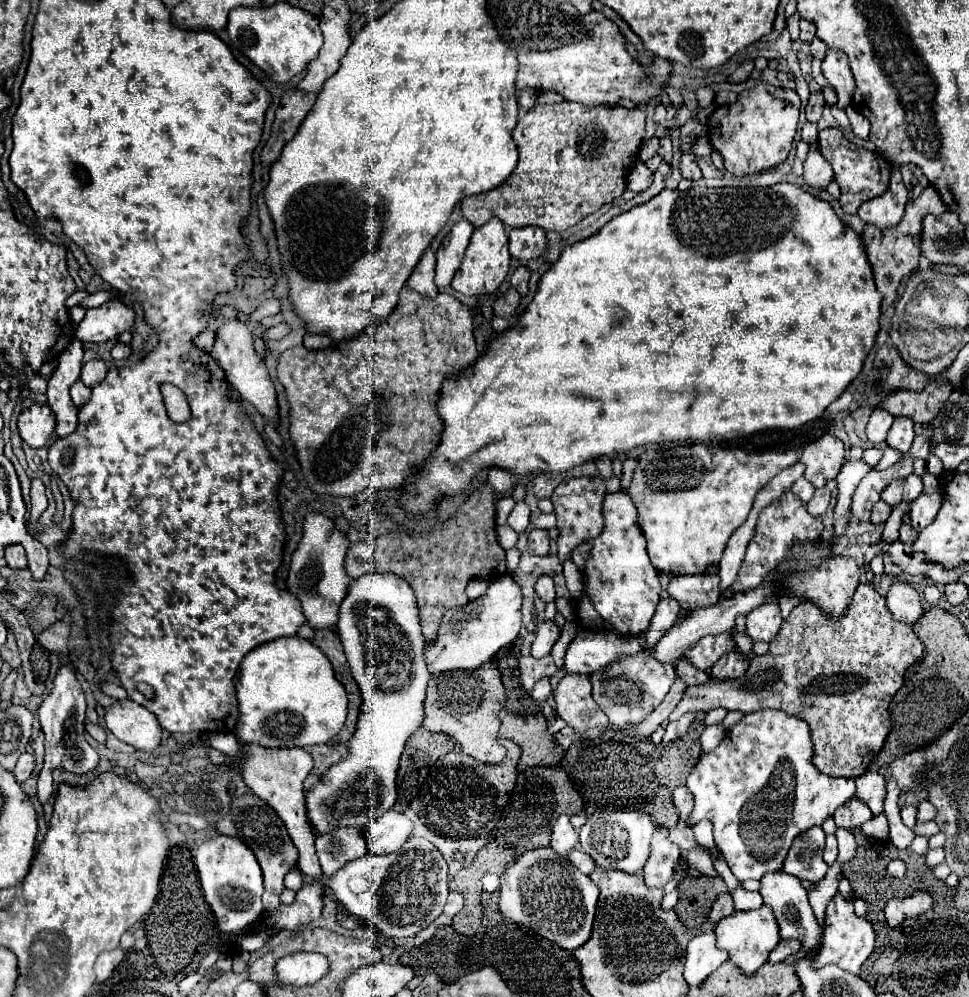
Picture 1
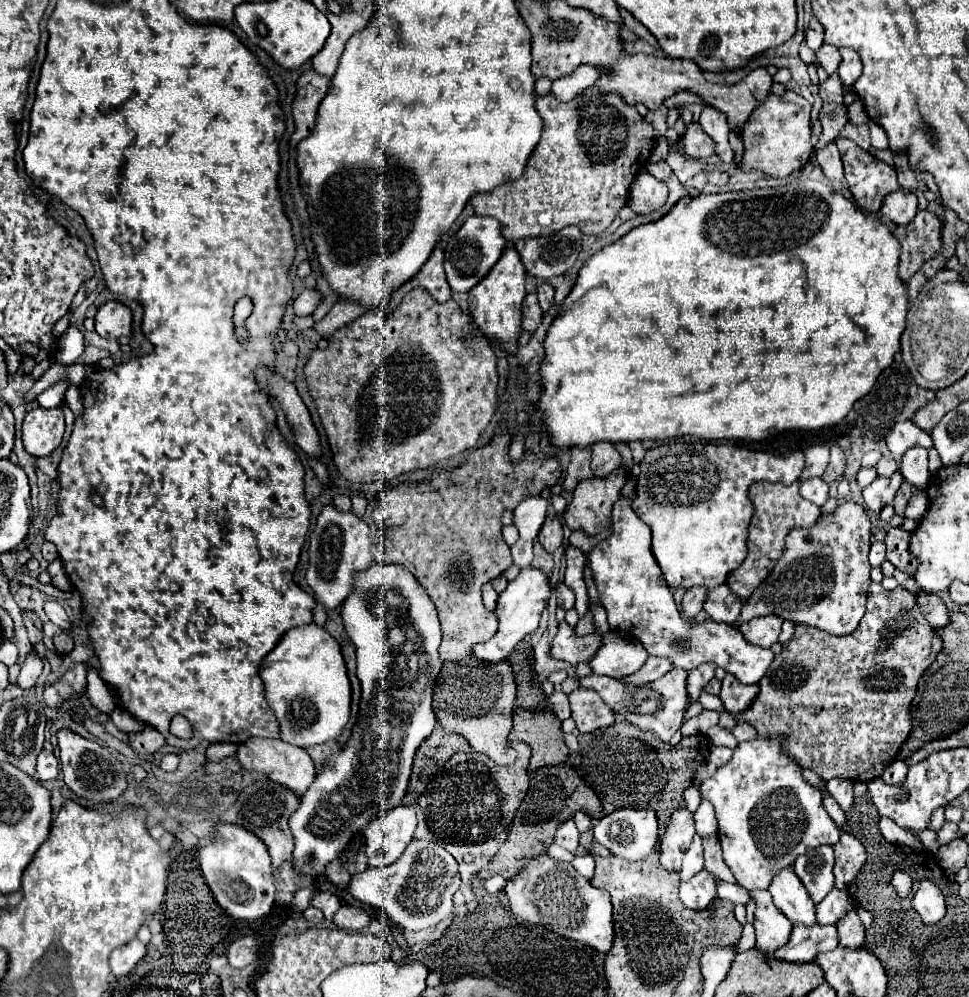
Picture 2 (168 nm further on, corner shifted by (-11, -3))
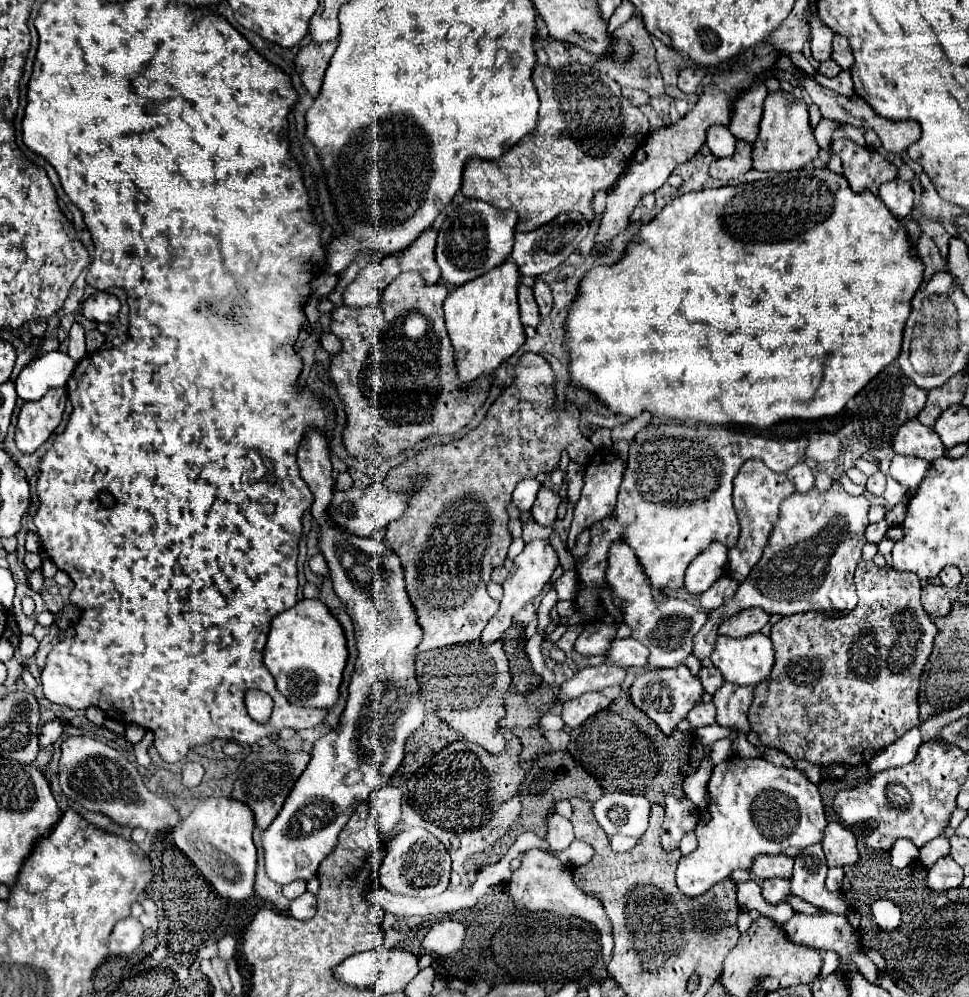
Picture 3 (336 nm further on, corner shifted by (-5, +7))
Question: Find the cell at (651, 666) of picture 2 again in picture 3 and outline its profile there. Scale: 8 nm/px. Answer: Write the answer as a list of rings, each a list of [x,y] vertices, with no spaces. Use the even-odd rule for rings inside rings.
[[[600,665],[600,667],[586,667],[580,669],[572,679],[566,679],[560,685],[560,691],[554,699],[554,703],[566,703],[574,697],[580,697],[582,693],[588,691],[602,691],[604,687],[610,685],[620,685],[624,679],[624,669],[616,667],[616,665]]]

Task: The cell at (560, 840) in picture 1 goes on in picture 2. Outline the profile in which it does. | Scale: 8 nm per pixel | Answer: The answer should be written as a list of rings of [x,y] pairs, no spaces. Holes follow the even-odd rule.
[[[568,819],[566,823],[562,823],[562,825],[558,827],[556,835],[554,835],[554,843],[558,843],[560,847],[564,847],[564,849],[568,849],[568,851],[572,851],[572,853],[576,851],[578,841],[580,841],[580,833],[578,833],[578,829],[576,829],[574,819]]]

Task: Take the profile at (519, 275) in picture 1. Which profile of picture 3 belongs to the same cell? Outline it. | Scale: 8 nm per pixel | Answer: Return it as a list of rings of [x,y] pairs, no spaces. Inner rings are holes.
[[[538,281],[534,283],[534,295],[536,295],[536,303],[540,307],[540,317],[546,319],[552,311],[552,293],[550,293],[550,287],[546,287],[544,281]]]

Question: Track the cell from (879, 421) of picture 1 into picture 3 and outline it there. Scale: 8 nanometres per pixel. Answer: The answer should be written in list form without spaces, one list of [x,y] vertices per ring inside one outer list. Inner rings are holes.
[[[906,421],[906,425],[898,429],[892,447],[900,455],[922,457],[930,463],[944,455],[944,445],[938,433],[932,427],[922,425],[920,421]]]

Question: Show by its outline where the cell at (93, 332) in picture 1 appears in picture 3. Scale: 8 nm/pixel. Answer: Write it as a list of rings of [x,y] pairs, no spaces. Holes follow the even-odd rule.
[[[98,291],[90,295],[82,305],[82,315],[96,323],[110,323],[120,311],[120,301],[116,295]]]

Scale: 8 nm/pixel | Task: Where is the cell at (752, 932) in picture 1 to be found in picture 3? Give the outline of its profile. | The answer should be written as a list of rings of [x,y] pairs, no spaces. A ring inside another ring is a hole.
[[[766,879],[760,887],[762,897],[772,905],[780,903],[786,895],[790,895],[790,879]]]

